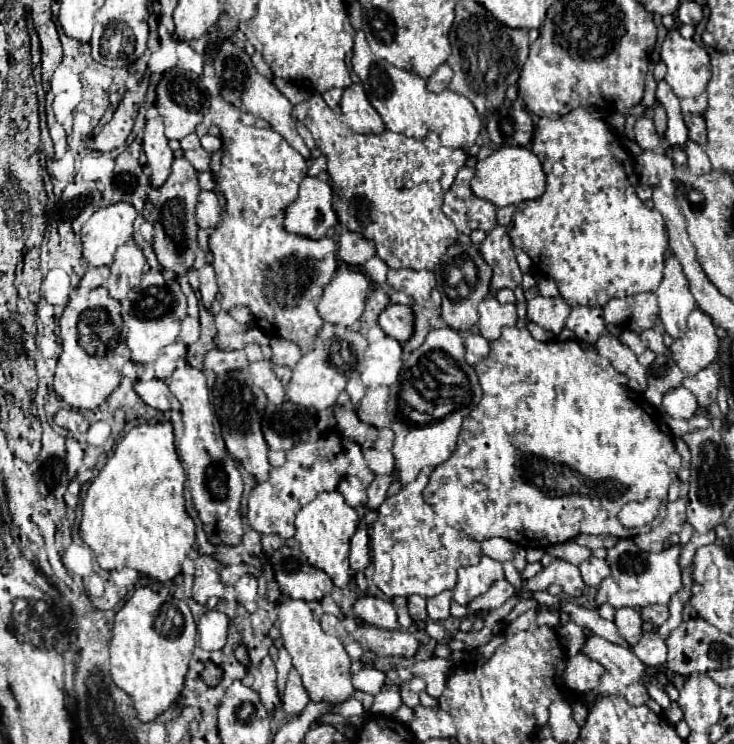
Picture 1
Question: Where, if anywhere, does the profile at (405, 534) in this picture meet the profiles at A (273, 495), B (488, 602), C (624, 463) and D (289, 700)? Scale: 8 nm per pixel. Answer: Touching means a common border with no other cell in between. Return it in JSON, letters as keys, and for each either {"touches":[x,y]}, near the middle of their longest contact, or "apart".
{"A":"apart","B":"apart","C":{"touches":[464,533]},"D":"apart"}

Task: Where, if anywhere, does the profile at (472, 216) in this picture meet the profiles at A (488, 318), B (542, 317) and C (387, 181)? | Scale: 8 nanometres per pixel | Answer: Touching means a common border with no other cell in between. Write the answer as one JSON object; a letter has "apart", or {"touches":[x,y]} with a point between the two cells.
{"A":"apart","B":"apart","C":{"touches":[442,202]}}

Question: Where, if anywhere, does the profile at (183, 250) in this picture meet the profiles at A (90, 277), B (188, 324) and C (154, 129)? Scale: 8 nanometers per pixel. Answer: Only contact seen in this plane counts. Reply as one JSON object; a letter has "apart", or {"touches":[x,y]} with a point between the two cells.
{"A":"apart","B":"apart","C":{"touches":[168,174]}}

